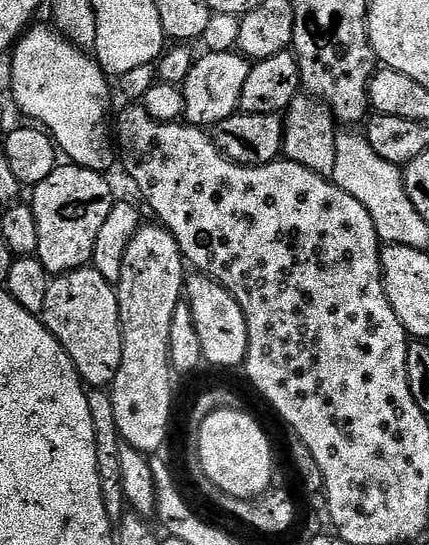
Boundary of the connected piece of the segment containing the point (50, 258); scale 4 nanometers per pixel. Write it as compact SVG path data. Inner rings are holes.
M69 162L54 168L44 182L33 185L32 207L36 218L36 234L40 234L37 258L48 274L74 272L93 261L96 234L104 226L104 218L116 203L107 177Z

